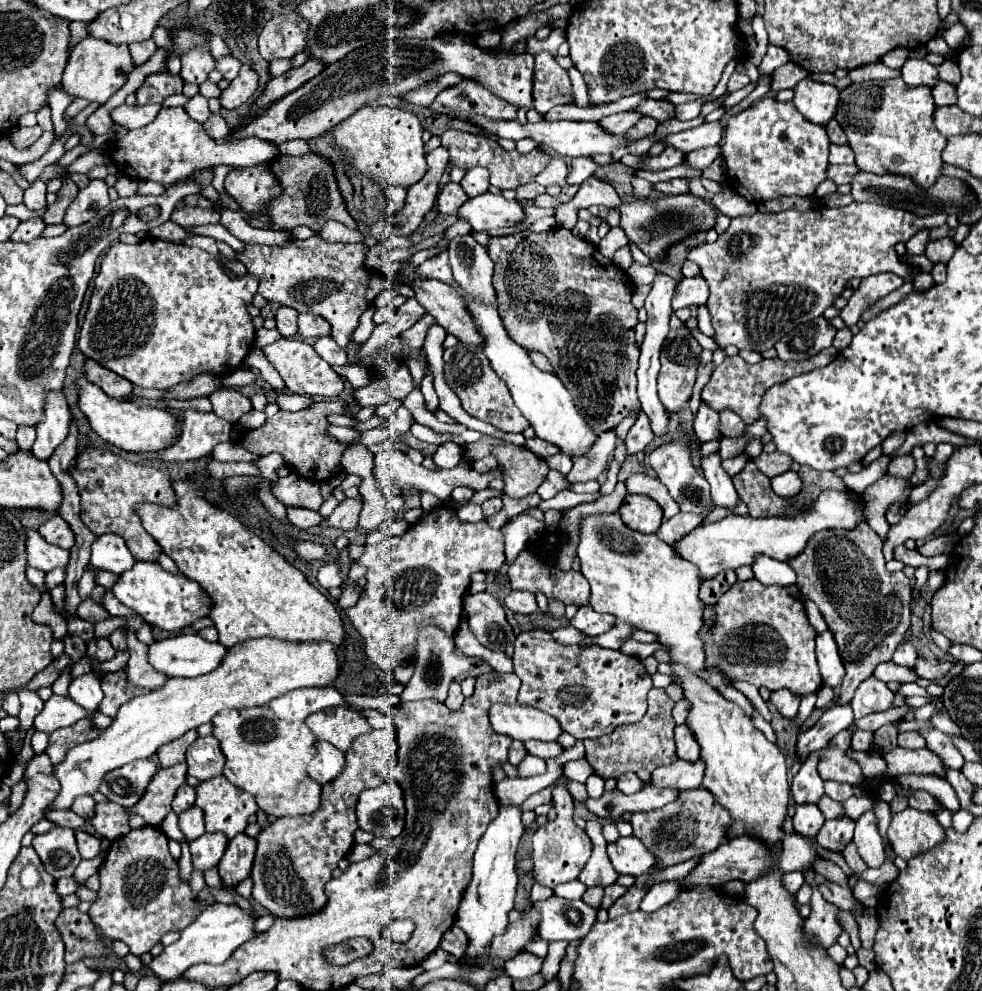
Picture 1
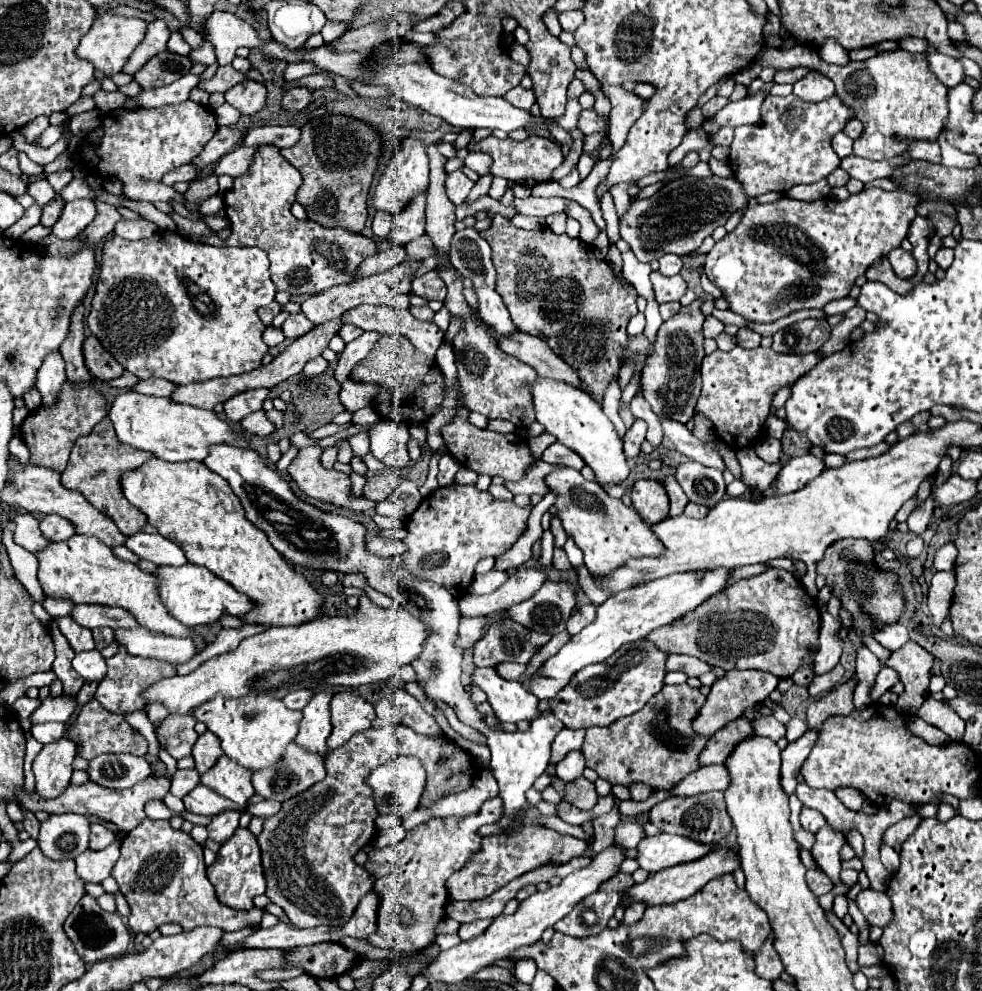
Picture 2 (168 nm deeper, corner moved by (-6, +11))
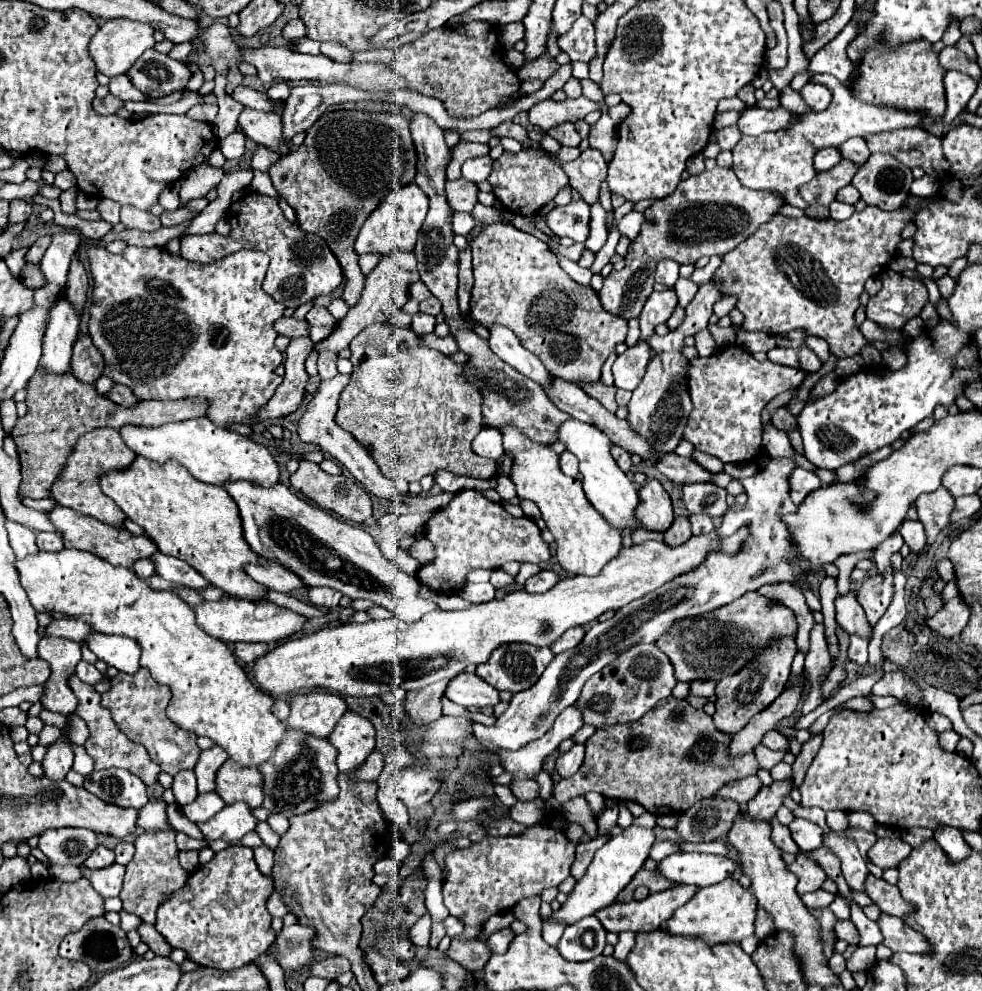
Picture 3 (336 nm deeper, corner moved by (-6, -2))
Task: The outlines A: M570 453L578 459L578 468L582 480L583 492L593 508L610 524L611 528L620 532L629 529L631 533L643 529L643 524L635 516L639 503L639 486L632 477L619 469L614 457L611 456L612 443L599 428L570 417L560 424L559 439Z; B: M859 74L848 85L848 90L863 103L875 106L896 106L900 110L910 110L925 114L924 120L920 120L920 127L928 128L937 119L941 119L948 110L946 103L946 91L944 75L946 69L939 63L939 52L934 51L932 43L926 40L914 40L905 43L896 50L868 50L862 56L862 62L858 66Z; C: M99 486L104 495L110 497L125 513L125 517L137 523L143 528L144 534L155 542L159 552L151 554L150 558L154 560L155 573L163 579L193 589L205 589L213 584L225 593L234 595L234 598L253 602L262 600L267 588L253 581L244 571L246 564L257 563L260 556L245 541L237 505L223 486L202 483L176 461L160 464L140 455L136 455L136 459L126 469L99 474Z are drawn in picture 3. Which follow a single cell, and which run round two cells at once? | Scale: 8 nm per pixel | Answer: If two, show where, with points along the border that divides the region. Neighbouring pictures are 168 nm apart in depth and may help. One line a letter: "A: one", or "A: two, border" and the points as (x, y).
A: one
B: one
C: two, border (159, 552), (188, 562), (212, 583)

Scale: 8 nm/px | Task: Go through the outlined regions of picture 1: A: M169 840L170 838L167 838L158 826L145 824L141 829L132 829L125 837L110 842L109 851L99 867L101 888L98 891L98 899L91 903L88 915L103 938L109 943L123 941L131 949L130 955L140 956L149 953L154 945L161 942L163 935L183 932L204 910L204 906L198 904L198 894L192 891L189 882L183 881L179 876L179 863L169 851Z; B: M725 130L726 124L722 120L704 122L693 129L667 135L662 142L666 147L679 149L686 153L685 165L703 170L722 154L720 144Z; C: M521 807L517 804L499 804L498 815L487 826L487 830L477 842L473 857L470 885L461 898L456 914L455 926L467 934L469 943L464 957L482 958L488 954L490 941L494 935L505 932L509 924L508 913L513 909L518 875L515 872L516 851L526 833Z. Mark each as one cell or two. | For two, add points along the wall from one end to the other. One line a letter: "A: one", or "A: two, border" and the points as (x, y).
A: one
B: two, border (719, 145), (715, 144), (696, 148), (686, 154)
C: one

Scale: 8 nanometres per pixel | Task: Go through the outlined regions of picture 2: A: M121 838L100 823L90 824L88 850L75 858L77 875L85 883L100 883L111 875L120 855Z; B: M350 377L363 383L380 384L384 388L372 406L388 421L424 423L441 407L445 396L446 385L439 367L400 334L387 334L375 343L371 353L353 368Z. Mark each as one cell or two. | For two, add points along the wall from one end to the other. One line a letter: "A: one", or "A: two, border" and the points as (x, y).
A: two, border (116, 834), (105, 847), (101, 849), (88, 849)
B: one

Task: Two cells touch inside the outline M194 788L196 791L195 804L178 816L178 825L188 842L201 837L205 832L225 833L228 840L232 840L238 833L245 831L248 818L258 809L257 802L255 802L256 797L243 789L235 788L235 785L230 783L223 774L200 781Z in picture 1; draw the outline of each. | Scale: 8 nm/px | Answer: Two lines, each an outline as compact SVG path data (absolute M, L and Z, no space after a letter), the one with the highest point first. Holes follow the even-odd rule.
M223 774L200 781L194 788L196 791L195 804L203 810L206 832L225 833L228 840L232 840L238 833L245 831L248 818L258 809L257 802L255 802L256 797L243 789L235 788L235 785L230 783Z
M197 804L189 807L178 816L178 825L188 842L201 837L206 832L204 813Z

